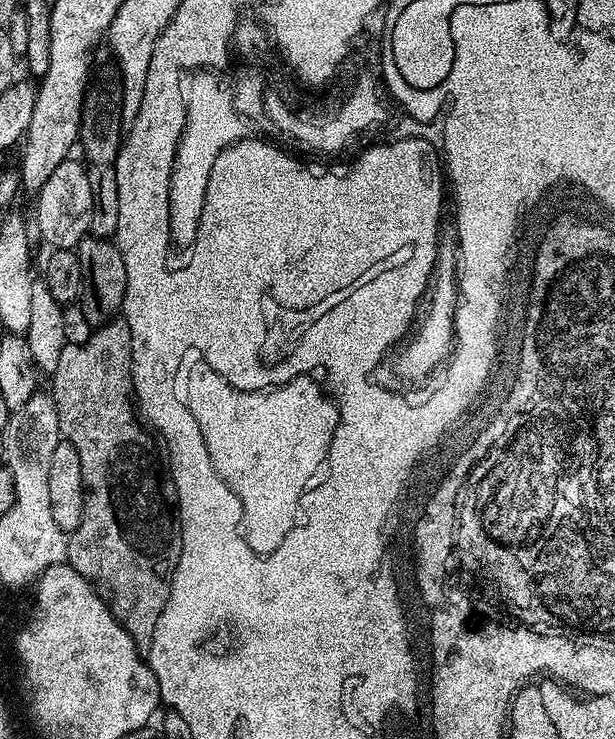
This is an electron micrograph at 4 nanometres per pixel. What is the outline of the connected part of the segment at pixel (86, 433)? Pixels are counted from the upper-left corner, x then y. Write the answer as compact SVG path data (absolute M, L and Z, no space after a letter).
M113 318L107 324L101 324L93 331L92 336L85 344L65 343L58 357L57 368L50 373L52 388L50 395L58 410L58 422L60 434L78 450L78 462L82 462L82 482L84 483L84 509L82 510L82 522L68 536L67 564L86 582L100 593L102 602L114 614L114 618L126 630L126 634L137 648L147 650L154 642L154 630L158 626L158 618L168 601L168 595L172 593L172 575L180 561L180 547L182 546L182 534L180 533L180 514L176 503L176 487L172 481L171 472L166 470L166 452L158 439L157 433L142 419L138 411L138 396L132 387L132 327L122 318Z

